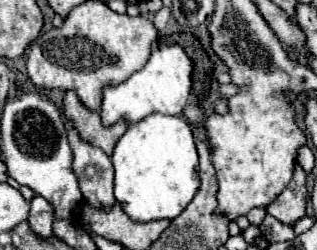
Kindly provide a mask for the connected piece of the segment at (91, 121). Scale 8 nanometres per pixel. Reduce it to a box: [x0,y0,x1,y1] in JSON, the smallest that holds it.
[62,90,128,156]

